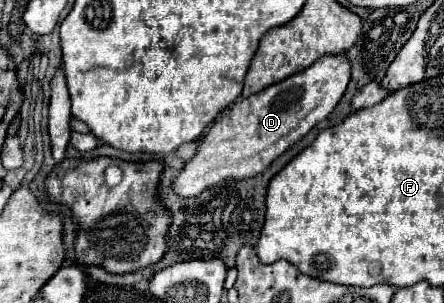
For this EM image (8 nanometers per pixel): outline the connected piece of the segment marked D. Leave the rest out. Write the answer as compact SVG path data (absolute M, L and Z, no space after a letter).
M325 55L301 73L295 73L231 107L229 113L219 115L197 153L175 179L173 189L181 197L197 197L203 189L219 185L225 179L247 179L263 173L289 145L307 135L319 121L341 101L351 79L349 59L339 55Z

